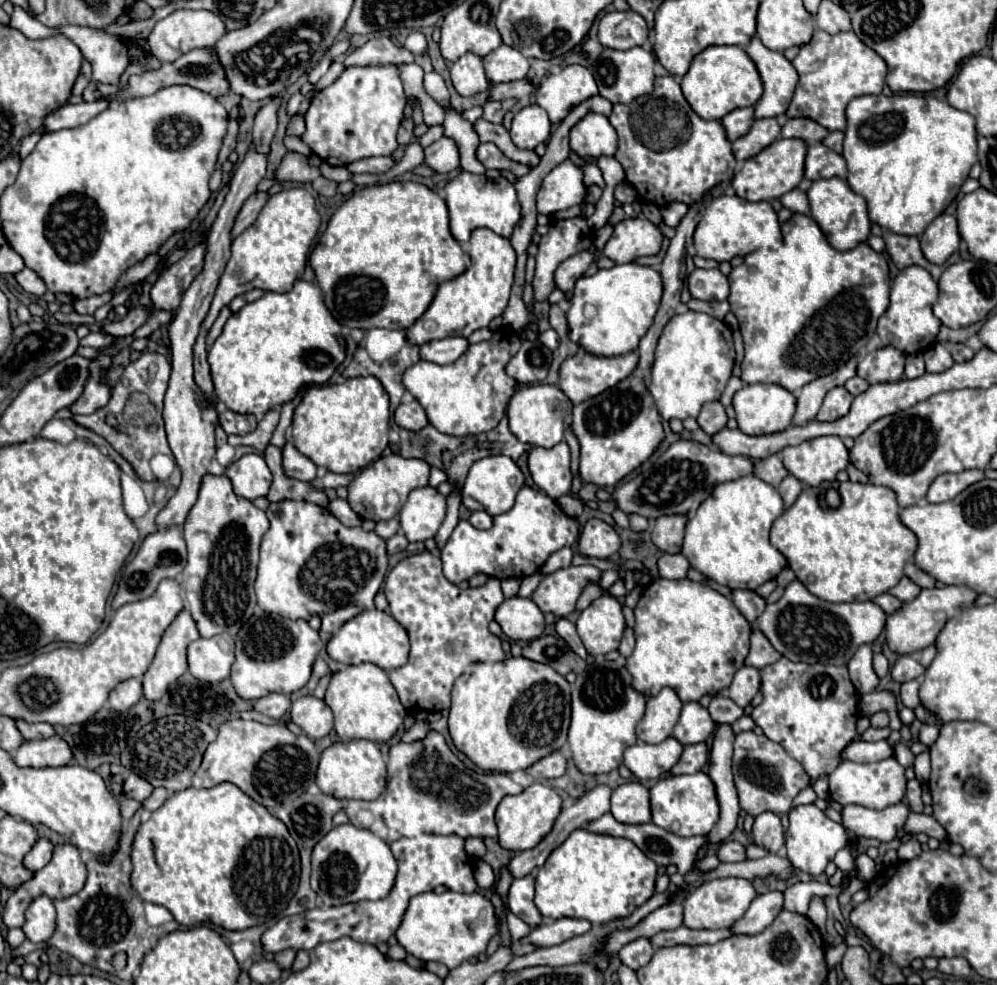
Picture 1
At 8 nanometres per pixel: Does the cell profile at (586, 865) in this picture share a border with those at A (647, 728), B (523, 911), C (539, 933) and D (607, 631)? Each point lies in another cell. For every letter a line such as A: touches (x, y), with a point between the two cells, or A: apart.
A: apart
B: touches (539, 911)
C: touches (571, 917)
D: apart

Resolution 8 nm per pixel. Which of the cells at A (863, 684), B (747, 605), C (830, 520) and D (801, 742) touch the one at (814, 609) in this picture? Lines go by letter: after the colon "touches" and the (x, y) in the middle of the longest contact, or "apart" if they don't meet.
A: touches (856, 651)
B: touches (759, 615)
C: touches (828, 600)
D: touches (813, 663)

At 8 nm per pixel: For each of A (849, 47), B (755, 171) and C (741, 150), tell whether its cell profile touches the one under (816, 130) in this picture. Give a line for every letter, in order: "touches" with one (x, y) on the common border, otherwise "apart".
A: touches (810, 119)
B: touches (795, 138)
C: touches (780, 129)

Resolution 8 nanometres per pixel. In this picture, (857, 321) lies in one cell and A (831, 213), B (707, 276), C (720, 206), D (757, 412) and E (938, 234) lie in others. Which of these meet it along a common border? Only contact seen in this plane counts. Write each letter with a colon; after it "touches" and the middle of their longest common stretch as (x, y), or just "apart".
A: touches (828, 240)
B: touches (729, 288)
C: touches (767, 249)
D: touches (772, 383)
E: apart

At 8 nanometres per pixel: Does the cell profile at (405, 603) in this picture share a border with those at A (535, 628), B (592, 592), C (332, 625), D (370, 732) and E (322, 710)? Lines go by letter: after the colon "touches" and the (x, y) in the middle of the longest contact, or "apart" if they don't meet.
A: touches (496, 608)
B: apart
C: apart
D: touches (396, 692)
E: apart

